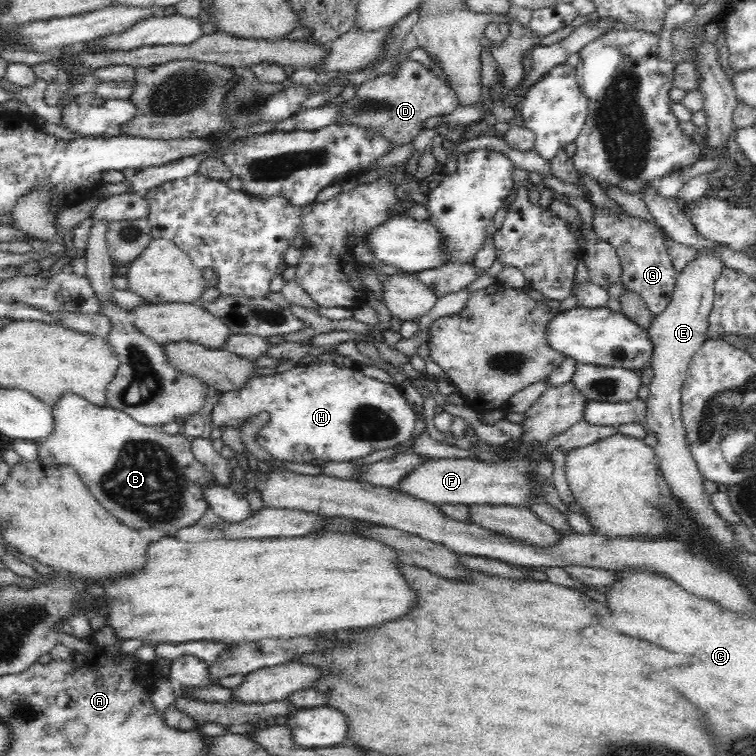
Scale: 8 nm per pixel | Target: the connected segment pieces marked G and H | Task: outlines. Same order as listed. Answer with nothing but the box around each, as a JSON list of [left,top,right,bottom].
[[590,207,679,316],[211,361,414,462]]

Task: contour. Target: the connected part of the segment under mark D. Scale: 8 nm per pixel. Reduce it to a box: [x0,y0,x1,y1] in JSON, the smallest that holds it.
[335,58,458,148]

